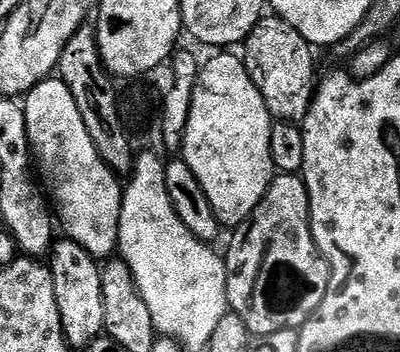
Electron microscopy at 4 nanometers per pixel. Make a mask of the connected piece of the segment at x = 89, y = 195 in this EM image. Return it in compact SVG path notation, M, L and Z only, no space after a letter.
M59 77L35 84L24 96L23 106L31 159L43 187L45 182L44 190L60 230L62 227L62 232L94 259L108 260L118 250L122 180L99 157L75 97Z

